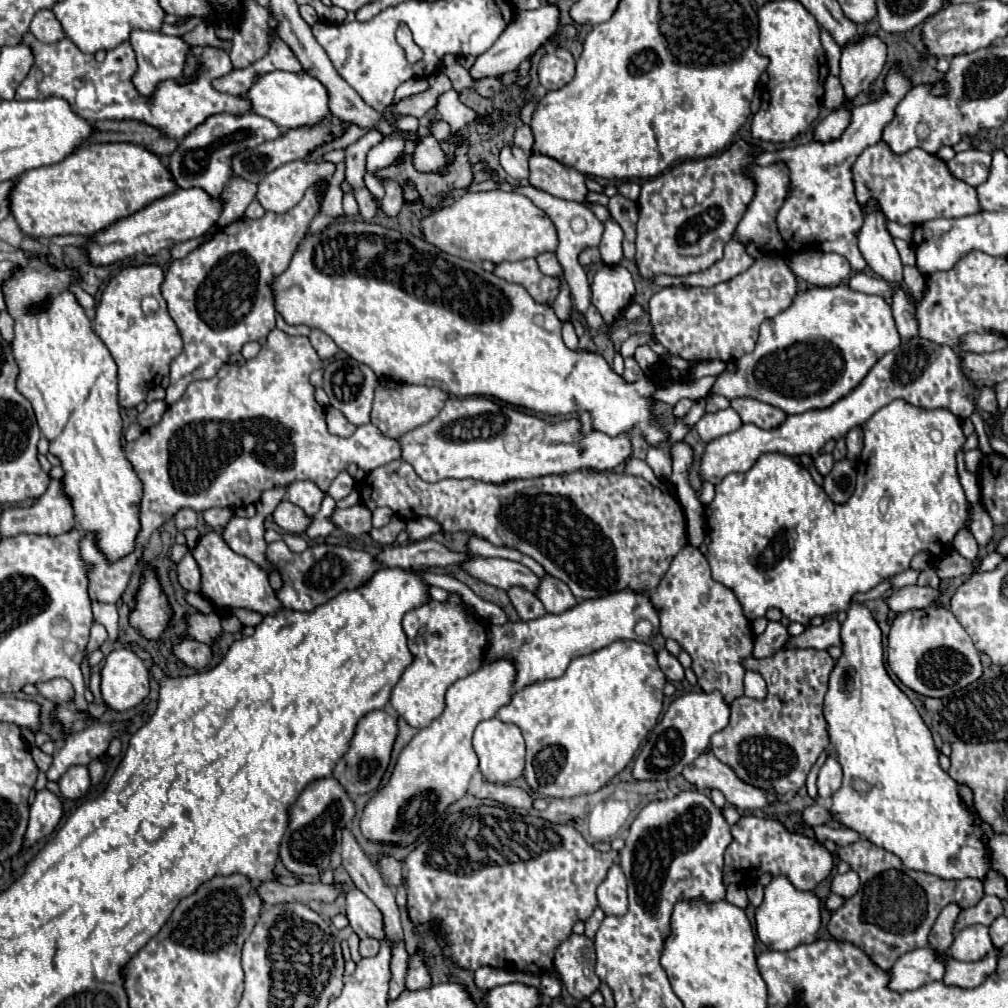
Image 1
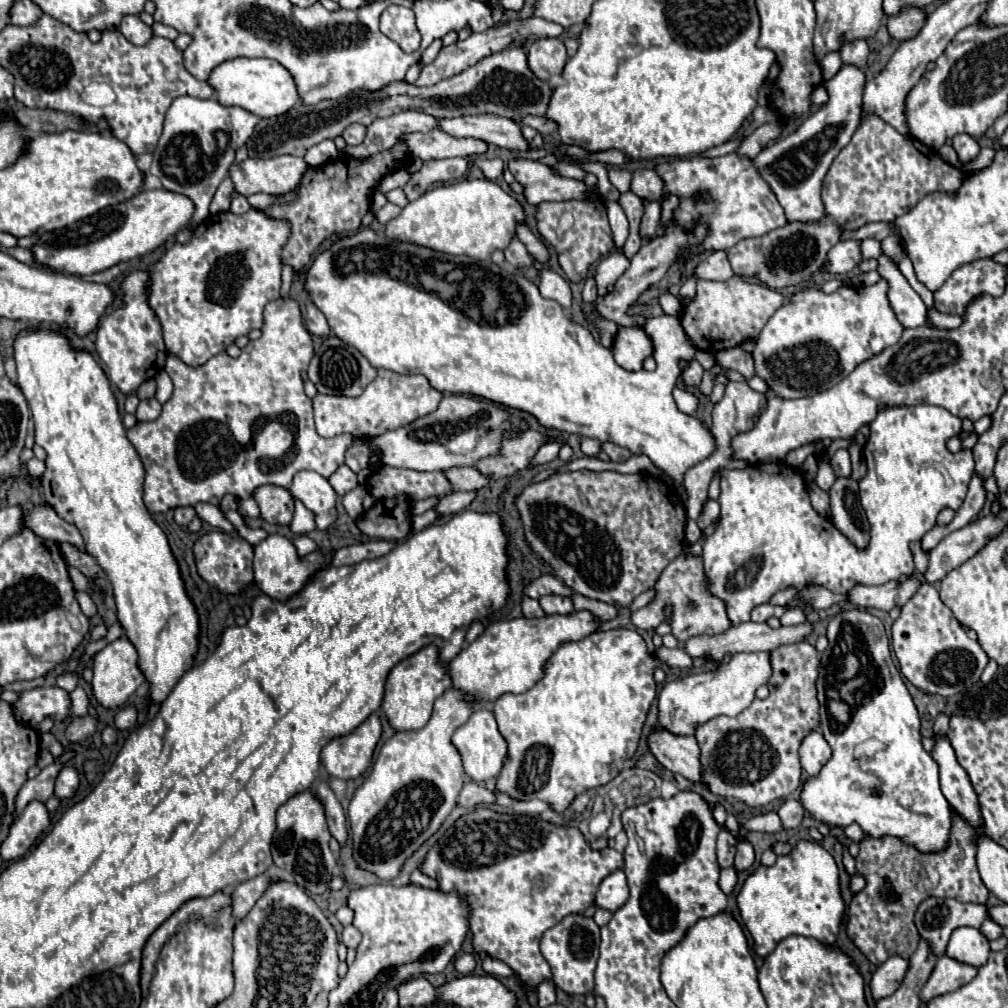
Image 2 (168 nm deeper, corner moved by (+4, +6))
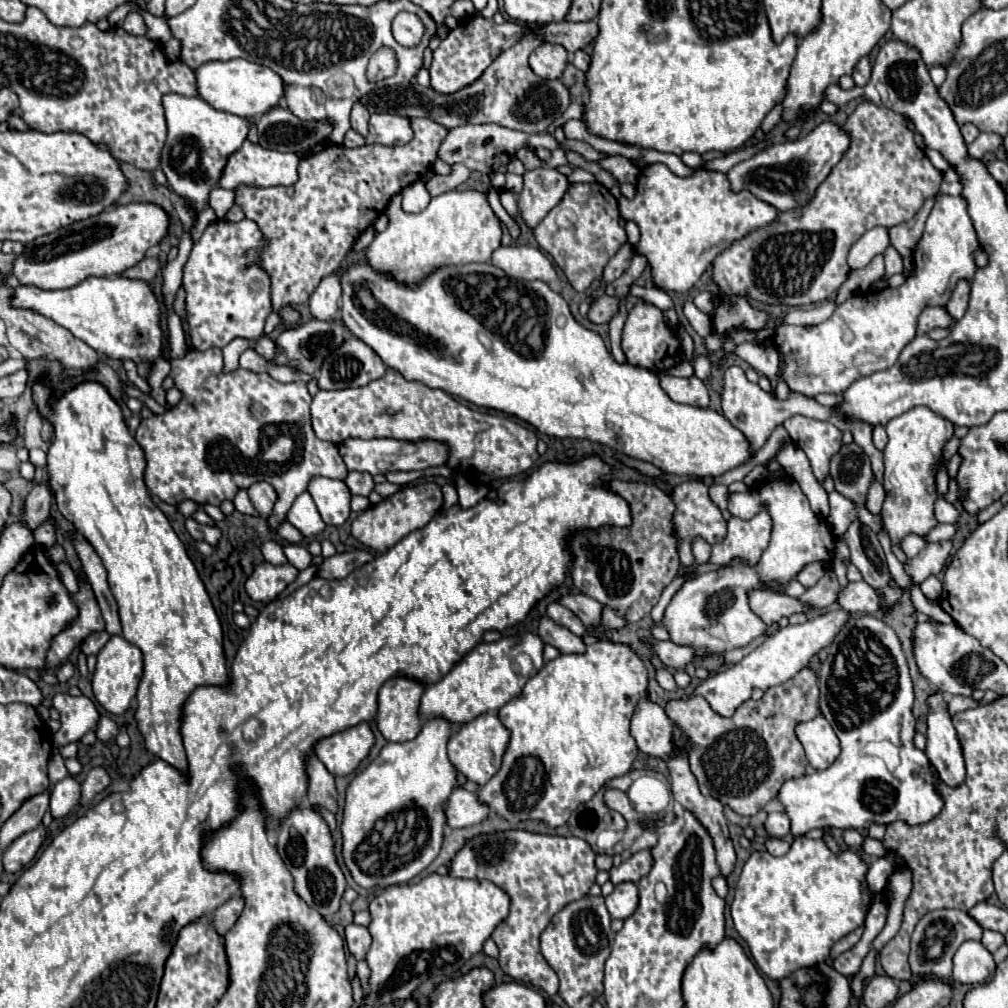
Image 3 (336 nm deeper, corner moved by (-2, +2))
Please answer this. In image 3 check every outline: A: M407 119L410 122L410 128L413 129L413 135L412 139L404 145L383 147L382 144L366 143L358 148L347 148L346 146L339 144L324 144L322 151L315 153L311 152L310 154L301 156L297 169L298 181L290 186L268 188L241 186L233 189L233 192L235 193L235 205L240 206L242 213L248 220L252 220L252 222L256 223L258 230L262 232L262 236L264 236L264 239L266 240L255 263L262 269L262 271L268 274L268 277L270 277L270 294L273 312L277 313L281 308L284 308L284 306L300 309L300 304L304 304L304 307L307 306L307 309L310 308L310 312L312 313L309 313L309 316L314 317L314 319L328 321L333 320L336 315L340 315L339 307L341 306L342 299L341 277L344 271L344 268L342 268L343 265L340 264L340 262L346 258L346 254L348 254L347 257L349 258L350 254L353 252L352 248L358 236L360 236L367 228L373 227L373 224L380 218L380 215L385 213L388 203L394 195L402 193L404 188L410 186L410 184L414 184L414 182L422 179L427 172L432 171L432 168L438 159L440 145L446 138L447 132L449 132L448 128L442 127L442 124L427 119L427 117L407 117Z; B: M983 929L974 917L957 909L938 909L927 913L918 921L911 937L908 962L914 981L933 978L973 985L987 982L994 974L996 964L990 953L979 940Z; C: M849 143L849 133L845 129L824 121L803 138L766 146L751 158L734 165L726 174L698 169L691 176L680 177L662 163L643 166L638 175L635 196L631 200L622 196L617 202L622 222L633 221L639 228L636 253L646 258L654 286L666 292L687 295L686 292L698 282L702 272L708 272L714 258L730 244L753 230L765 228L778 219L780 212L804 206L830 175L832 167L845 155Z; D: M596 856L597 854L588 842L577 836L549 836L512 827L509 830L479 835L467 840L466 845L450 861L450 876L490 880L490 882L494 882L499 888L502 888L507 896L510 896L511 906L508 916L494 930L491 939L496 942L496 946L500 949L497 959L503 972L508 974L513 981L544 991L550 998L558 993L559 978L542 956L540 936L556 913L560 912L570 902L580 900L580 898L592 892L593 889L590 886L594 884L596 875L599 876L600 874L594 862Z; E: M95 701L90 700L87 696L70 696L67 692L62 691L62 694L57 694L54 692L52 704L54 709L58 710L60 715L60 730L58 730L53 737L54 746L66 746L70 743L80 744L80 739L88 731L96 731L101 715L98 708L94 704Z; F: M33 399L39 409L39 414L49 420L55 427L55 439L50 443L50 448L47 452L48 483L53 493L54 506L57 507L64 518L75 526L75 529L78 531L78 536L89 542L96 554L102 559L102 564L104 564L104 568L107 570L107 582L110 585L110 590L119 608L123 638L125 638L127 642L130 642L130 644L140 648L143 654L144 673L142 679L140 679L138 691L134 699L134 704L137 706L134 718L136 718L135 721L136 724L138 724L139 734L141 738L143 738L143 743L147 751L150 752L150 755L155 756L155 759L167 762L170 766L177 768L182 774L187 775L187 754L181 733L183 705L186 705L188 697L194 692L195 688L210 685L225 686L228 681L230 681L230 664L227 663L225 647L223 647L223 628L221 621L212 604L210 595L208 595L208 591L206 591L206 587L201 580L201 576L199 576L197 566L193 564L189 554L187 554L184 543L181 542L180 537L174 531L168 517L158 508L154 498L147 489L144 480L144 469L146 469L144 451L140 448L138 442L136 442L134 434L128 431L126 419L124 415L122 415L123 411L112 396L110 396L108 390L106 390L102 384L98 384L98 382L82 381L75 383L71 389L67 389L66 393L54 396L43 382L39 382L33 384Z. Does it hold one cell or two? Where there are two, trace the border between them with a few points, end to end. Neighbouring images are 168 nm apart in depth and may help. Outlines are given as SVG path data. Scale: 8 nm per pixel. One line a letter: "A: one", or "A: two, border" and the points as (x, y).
A: two, border (341, 268), (332, 270), (317, 284), (308, 298), (307, 306)
B: two, border (978, 941), (966, 939), (954, 952), (951, 978)
C: two, border (726, 174), (729, 187), (733, 191), (747, 190), (769, 203), (779, 212)
D: one
E: one
F: one

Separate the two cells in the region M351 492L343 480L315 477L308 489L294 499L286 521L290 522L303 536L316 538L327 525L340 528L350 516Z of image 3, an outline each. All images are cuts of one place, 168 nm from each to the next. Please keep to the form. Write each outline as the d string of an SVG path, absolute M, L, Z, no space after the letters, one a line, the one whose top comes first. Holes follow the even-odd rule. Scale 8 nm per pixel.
M315 477L307 491L326 525L340 528L345 524L351 513L351 492L343 480Z
M308 491L302 492L300 496L294 499L286 521L290 522L306 538L316 538L317 535L327 528L322 517L320 517L320 513L318 513L312 495Z

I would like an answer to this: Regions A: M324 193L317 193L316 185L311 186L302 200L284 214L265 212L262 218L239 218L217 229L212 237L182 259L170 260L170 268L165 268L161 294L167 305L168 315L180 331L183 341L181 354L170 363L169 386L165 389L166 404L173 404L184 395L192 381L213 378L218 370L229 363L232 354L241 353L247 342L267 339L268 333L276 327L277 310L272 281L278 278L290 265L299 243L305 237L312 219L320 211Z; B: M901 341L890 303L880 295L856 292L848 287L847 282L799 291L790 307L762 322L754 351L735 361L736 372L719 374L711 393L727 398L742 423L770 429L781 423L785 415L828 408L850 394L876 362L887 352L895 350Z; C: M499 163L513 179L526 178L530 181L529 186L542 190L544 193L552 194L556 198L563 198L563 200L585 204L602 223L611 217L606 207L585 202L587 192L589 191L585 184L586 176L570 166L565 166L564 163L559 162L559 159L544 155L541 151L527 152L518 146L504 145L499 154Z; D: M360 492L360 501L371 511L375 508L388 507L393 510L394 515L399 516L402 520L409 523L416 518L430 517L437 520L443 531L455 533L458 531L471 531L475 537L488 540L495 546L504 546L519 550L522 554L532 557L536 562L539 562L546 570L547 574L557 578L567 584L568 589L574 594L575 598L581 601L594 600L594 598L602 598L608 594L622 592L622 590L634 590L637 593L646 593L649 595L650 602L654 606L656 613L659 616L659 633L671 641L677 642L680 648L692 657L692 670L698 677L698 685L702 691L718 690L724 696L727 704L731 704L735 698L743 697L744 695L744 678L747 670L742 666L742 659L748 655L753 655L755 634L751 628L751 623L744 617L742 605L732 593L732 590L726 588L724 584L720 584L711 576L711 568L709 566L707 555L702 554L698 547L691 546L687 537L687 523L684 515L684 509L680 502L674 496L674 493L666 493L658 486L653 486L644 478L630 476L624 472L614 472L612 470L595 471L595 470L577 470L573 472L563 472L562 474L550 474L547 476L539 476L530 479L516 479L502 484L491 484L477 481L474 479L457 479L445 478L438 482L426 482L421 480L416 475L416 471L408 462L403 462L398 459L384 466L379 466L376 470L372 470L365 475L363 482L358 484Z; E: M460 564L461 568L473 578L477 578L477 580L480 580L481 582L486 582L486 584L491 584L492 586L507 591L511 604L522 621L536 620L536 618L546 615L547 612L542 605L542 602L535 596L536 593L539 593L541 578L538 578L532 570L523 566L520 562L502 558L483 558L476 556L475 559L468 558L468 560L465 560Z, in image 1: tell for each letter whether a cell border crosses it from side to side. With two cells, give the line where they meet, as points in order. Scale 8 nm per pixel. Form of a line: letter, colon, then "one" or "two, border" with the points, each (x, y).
A: one
B: two, border (730, 401), (734, 397), (754, 397), (778, 407), (785, 414)
C: two, border (528, 152), (528, 165), (527, 178)
D: two, border (688, 542), (674, 556), (656, 587), (648, 594)
E: two, border (507, 591), (513, 586), (518, 586), (525, 588), (534, 595)

